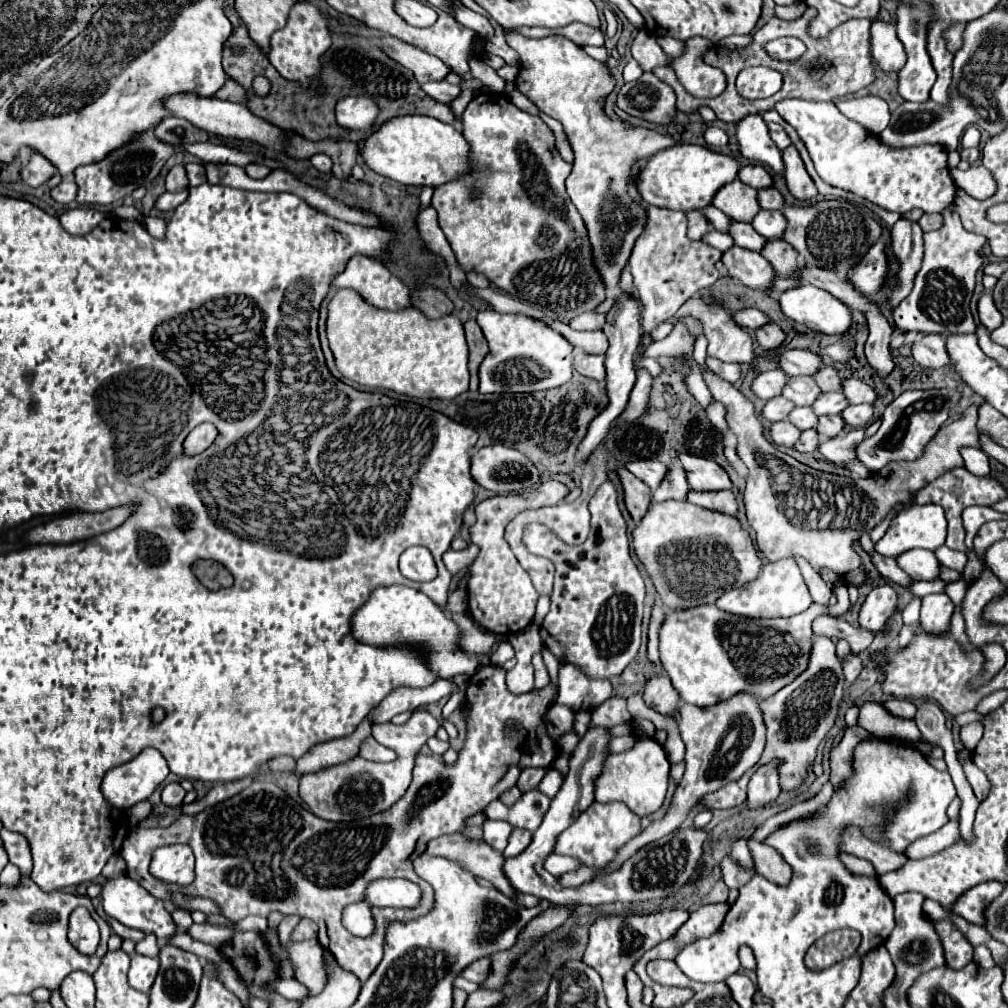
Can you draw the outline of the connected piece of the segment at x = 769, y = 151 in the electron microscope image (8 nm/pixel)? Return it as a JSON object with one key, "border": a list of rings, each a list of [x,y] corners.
{"border":[[[759,113],[745,115],[741,121],[737,121],[737,141],[739,151],[753,161],[763,161],[769,165],[775,173],[783,173],[781,165],[781,151],[777,145],[773,145],[769,137],[769,129]]]}

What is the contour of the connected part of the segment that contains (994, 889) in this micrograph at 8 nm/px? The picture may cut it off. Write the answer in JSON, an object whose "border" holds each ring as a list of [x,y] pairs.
{"border":[[[989,881],[989,883],[981,883],[973,889],[969,889],[969,893],[963,893],[959,897],[959,901],[953,905],[953,913],[961,915],[963,919],[967,919],[973,925],[985,925],[985,909],[989,907],[989,903],[1001,895],[1005,887],[997,881]]]}

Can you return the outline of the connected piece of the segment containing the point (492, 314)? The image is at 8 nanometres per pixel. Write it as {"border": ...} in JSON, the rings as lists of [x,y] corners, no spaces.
{"border":[[[492,308],[479,312],[476,321],[489,343],[489,355],[479,367],[481,393],[545,391],[561,387],[573,377],[573,345],[547,323],[521,313],[499,313]]]}

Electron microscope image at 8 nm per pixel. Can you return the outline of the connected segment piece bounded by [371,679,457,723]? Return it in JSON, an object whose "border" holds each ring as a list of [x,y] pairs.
{"border":[[[443,679],[443,683],[433,683],[421,689],[411,689],[411,687],[399,687],[393,689],[373,711],[371,711],[371,719],[373,723],[387,723],[391,721],[397,713],[403,711],[413,711],[419,705],[429,705],[439,701],[445,695],[451,695],[453,691],[457,691],[457,687],[453,685],[451,679]]]}

